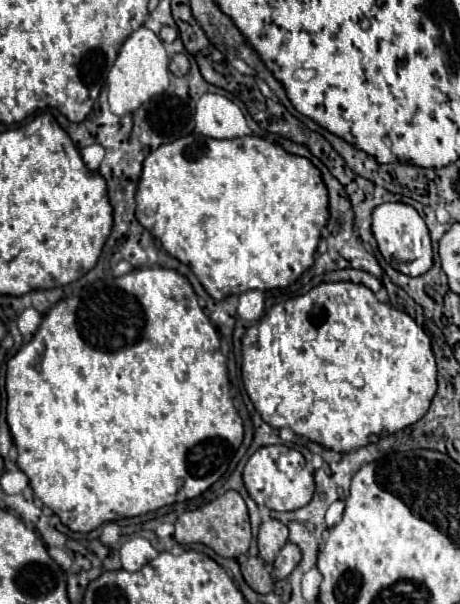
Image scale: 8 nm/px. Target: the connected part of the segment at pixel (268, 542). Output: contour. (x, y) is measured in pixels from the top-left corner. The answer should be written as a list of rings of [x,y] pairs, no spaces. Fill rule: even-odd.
[[[269,520],[269,522],[263,522],[261,528],[259,528],[259,536],[257,536],[257,542],[259,542],[259,556],[265,560],[265,562],[273,562],[279,554],[279,550],[285,546],[287,542],[287,526],[281,524],[279,520]]]

